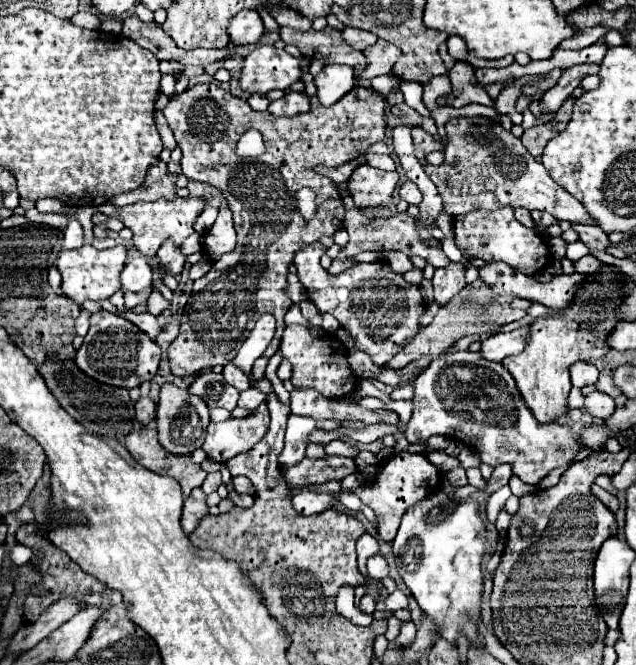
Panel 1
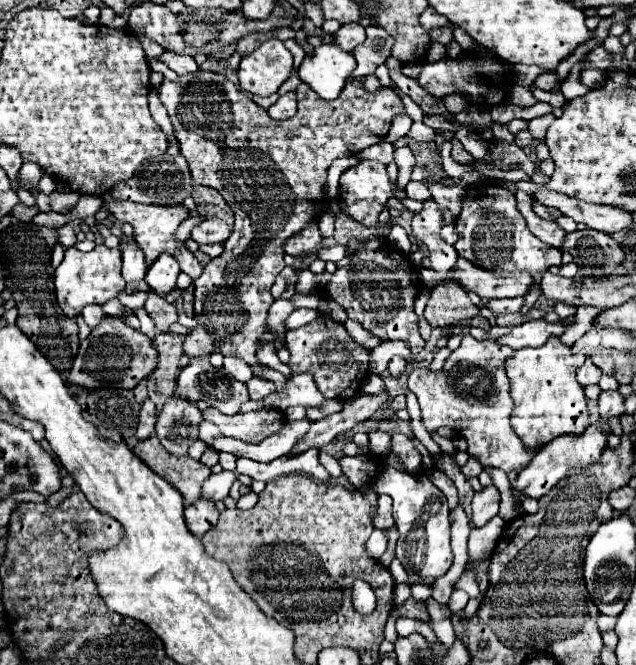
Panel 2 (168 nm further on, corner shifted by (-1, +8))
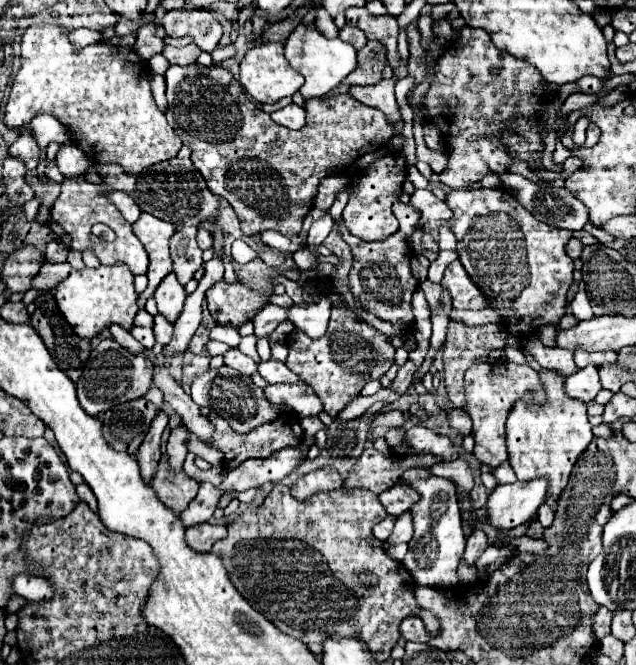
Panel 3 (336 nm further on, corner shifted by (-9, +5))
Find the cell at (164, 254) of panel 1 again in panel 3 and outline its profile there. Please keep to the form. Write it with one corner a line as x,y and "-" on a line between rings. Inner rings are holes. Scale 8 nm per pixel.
170,272
154,292
158,312
162,312
166,318
170,318
170,322
174,322
178,318
178,314
182,312
184,298
186,298
184,286
178,282
174,272

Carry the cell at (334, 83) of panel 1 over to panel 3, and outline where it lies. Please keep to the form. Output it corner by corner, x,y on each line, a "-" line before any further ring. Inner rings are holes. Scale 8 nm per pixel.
298,26
290,38
286,40
286,58
290,62
290,66
300,72
304,76
304,84
300,88
300,94
304,98
322,98
326,94
330,94
340,82
342,78
346,78
354,68
356,68
356,50
342,42
340,38
324,38
316,26

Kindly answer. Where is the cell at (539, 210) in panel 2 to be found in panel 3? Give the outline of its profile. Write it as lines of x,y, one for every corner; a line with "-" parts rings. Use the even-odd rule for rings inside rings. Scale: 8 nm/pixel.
504,172
504,174
498,174
498,176
502,180
502,186
506,186
518,198
518,202
522,202
522,206
526,206
526,210
530,210
538,220
542,220
550,226
566,228
566,230
582,230
582,226
588,222
586,206
582,202
578,202
568,190
554,188
550,184
534,184
520,174

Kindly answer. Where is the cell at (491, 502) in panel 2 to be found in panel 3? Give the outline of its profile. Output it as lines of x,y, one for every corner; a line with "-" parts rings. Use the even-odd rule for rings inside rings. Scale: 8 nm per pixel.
474,530
474,534
466,542
466,552
462,560
468,564
474,564
476,558
486,550
486,546
488,546
488,536
482,530

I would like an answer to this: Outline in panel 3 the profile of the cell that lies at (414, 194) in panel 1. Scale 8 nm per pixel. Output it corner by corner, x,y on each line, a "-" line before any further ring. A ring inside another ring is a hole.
428,188
426,190
416,190
410,196
410,206
420,210
420,214
426,220
450,220
452,210
446,206
446,202
438,200

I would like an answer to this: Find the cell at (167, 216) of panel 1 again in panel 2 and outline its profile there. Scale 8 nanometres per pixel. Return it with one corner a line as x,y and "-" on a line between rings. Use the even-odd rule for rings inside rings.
110,201
110,203
104,203
104,207
110,209
118,221
132,225
134,239
142,247
148,267
150,263
158,259
160,253
174,255
178,251
178,243
174,241
174,231
188,217
188,211
184,205
170,207
170,205
142,205
142,203
132,203
132,201

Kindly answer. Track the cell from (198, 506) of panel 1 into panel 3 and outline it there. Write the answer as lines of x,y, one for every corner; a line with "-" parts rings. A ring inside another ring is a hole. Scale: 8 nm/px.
210,522
196,524
186,530
186,542
190,544
190,548
198,552
210,552
212,544
224,536
226,536
226,526
210,524

